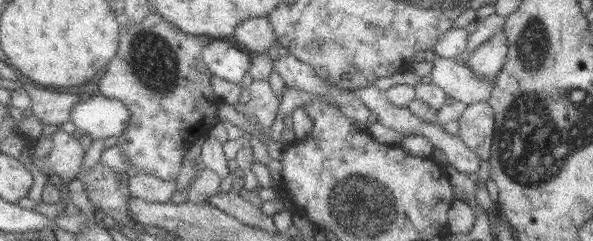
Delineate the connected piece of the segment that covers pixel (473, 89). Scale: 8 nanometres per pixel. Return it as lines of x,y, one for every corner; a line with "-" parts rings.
438,57
432,61
432,68
426,79
432,85
440,87
447,97
464,105
487,101
494,83
490,79
474,77
474,73
463,63

